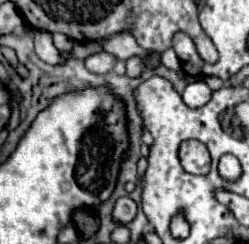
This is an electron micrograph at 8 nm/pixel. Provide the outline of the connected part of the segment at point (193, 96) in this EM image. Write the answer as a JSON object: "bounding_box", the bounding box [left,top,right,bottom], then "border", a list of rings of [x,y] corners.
{"bounding_box":[182,80,212,108],"border":[[[196,80],[196,82],[190,82],[184,92],[182,92],[182,100],[190,106],[190,108],[200,108],[204,106],[212,96],[212,90],[208,88],[208,84],[204,80]]]}

